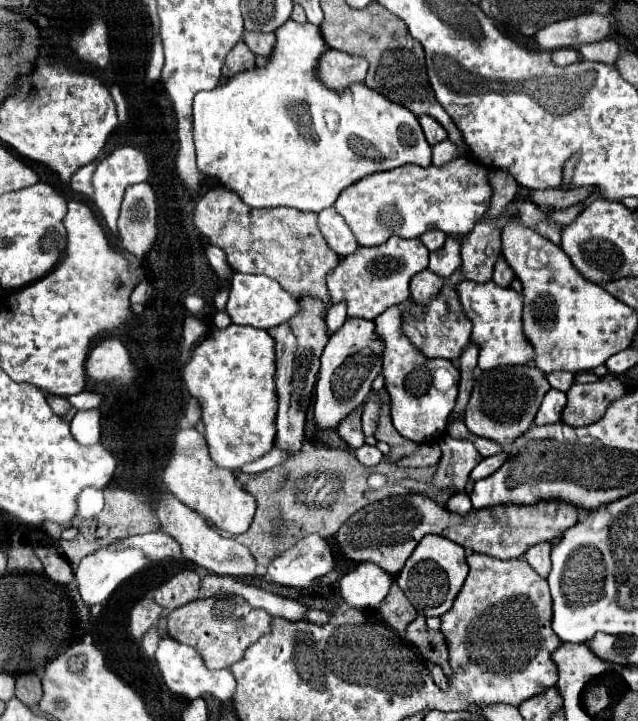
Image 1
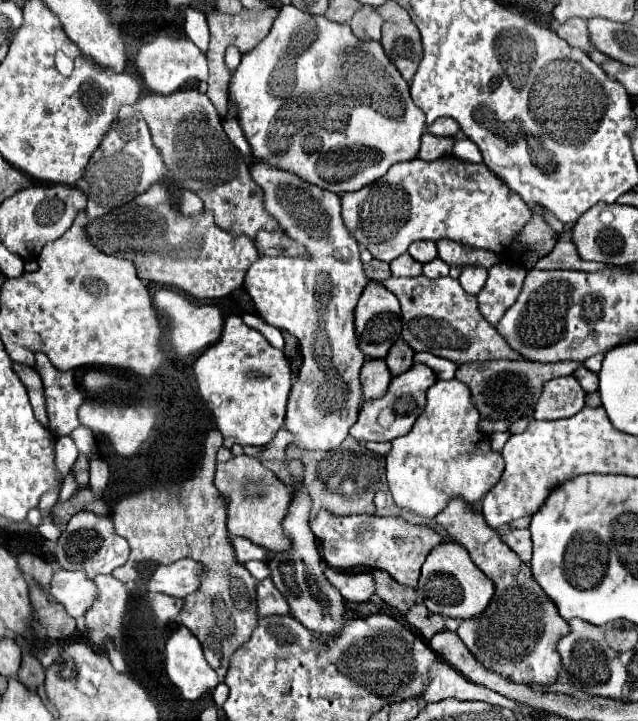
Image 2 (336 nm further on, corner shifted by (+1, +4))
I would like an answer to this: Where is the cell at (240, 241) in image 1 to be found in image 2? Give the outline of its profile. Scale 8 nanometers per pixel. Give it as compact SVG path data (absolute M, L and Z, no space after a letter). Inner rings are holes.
M182 89L170 95L150 93L134 107L148 123L152 141L162 153L172 177L204 201L204 209L214 213L214 223L220 229L228 231L232 237L246 235L252 241L258 231L282 231L280 223L264 207L264 191L260 191L250 177L248 161L224 135L222 121L204 93L198 89Z

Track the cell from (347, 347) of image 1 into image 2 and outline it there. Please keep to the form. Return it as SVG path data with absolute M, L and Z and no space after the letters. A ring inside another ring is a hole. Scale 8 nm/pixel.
M368 283L364 287L360 299L358 299L354 317L356 317L356 337L358 337L358 343L360 343L360 351L368 359L386 357L392 343L396 343L400 339L400 331L402 331L400 305L398 305L398 299L394 297L394 293L390 293L388 289L384 289L378 283Z

